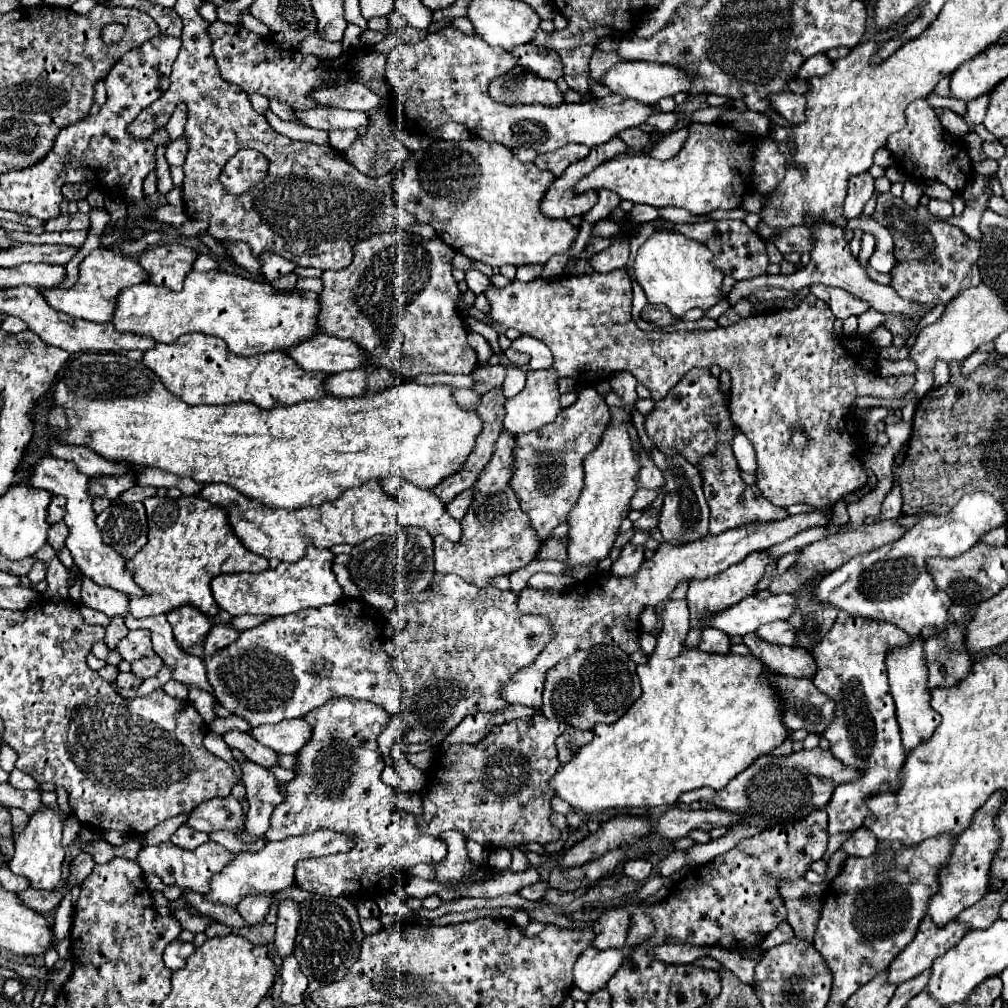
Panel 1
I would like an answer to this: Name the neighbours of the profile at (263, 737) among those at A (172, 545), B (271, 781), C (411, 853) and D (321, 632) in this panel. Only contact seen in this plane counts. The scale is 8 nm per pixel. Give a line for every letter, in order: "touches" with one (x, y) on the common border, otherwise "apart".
A: apart
B: apart
C: touches (310, 737)
D: touches (277, 722)

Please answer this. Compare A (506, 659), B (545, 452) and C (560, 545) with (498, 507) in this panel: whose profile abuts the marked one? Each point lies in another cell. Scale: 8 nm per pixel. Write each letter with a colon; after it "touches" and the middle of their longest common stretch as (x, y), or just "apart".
A: touches (465, 580)
B: touches (516, 495)
C: touches (537, 550)

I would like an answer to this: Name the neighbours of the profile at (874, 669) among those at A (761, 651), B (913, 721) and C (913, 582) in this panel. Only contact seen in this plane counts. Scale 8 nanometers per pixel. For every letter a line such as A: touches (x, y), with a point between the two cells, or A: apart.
A: touches (815, 663)
B: touches (892, 695)
C: touches (878, 620)

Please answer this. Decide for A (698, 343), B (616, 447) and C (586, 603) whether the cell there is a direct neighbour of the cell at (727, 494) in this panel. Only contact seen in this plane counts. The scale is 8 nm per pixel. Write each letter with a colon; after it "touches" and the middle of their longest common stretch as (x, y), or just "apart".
A: touches (766, 499)
B: apart
C: touches (748, 523)

